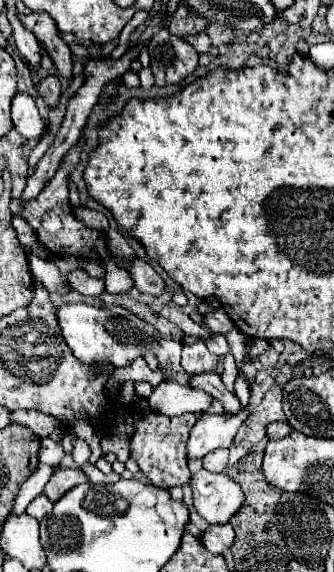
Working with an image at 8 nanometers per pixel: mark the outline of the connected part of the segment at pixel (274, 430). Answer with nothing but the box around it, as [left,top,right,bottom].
[266,422,290,440]

